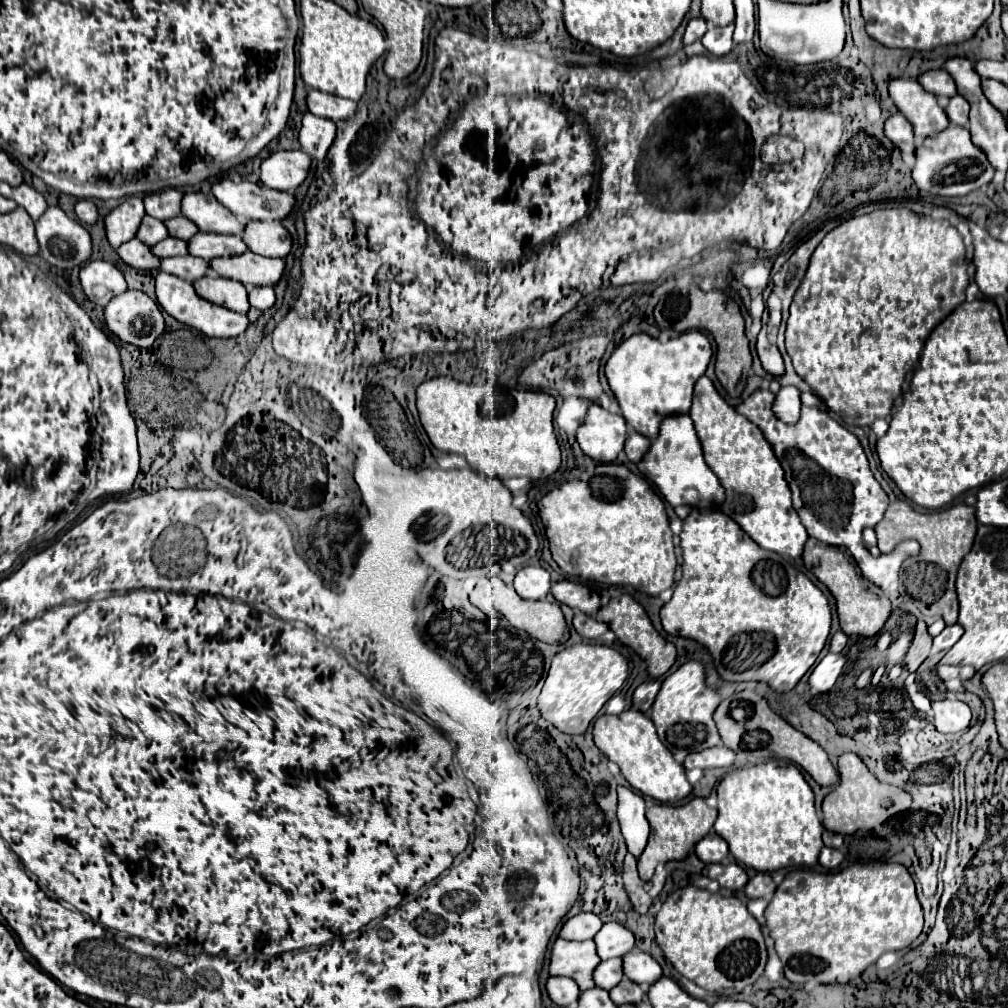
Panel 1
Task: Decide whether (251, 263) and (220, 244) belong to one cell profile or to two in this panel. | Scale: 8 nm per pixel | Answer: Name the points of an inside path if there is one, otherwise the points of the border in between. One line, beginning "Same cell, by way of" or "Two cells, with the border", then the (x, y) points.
Two cells, with the border (209, 262), (211, 260), (214, 260), (215, 258), (236, 256), (239, 254), (244, 254), (246, 251), (248, 251)

